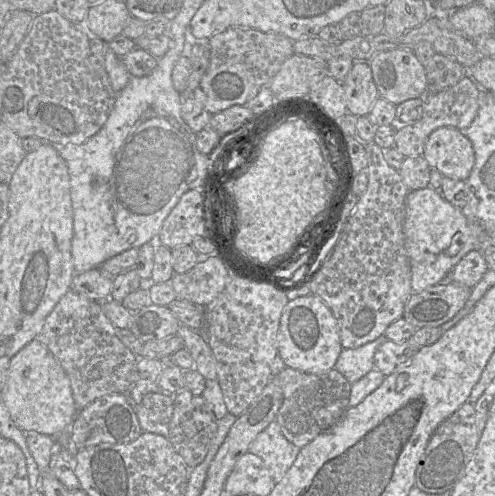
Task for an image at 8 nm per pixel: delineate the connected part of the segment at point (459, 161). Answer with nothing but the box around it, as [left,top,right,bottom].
[422,127,475,180]

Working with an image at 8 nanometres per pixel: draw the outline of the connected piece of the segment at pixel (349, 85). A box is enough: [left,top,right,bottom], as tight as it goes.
[342,61,380,116]

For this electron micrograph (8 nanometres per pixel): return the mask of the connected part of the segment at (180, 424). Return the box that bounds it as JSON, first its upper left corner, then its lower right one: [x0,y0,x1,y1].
[168,390,218,469]

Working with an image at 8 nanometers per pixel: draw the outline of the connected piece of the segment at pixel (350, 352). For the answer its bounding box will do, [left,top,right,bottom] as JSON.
[334,338,386,384]

